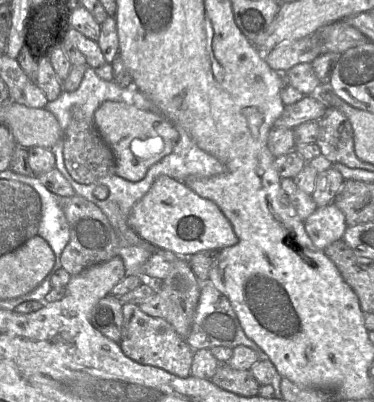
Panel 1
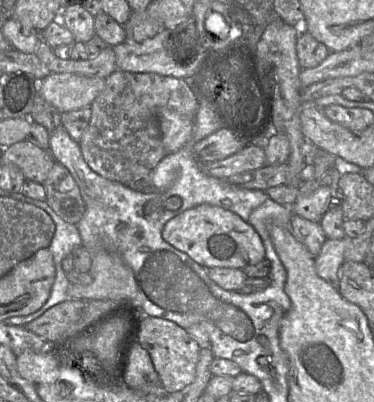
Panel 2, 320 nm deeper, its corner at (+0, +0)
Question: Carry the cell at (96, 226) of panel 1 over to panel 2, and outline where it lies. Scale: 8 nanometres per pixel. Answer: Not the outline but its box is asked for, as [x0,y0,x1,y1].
[43,162,85,225]

